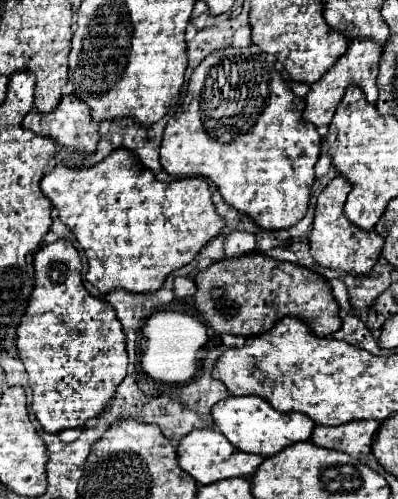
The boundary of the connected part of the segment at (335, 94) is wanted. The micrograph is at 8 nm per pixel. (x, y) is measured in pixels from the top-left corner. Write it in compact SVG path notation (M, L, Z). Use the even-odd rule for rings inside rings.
M358 38L352 40L346 54L334 64L334 68L330 68L326 72L326 76L322 76L322 80L312 84L312 90L306 96L306 108L304 108L304 120L314 124L314 126L324 126L330 124L336 106L340 104L346 88L350 84L356 84L364 90L368 102L376 102L378 100L378 88L376 88L376 76L378 76L378 62L380 62L380 54L382 54L382 46L374 44L374 40L366 40L366 38Z

